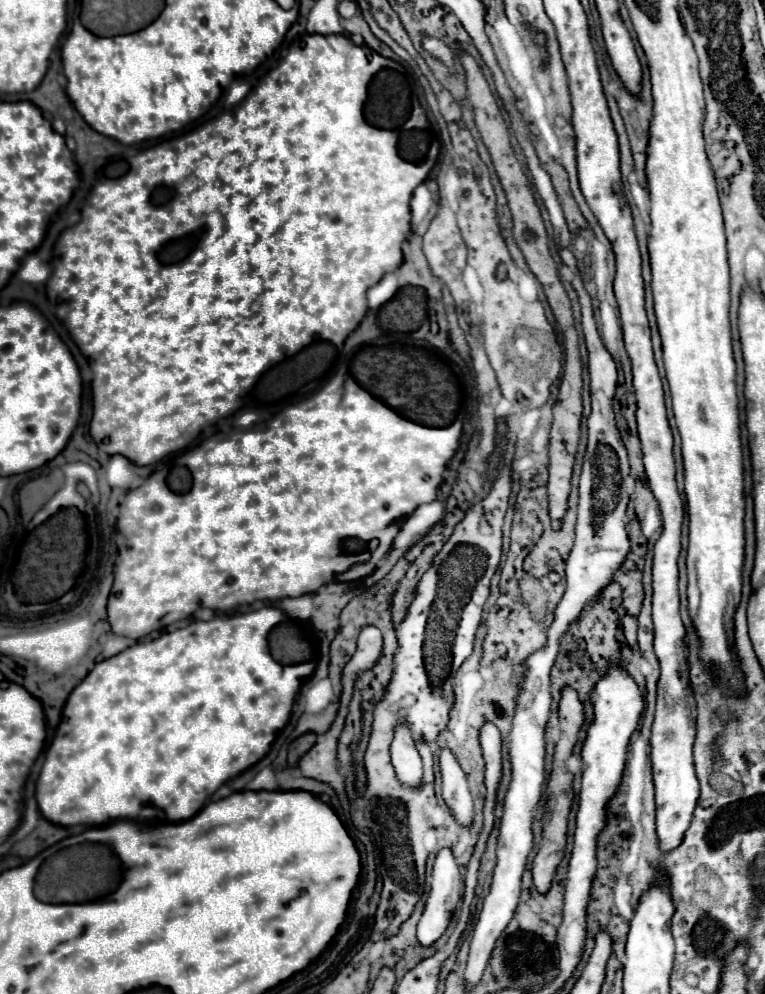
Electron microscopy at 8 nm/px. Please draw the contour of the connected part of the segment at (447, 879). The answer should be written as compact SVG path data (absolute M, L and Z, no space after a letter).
M448 848L440 850L432 868L432 890L418 922L418 942L428 948L448 928L454 908L462 898L462 876Z

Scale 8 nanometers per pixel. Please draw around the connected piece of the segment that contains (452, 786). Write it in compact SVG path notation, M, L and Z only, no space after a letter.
M442 750L440 754L440 774L442 774L442 796L448 808L452 810L452 816L460 826L470 828L474 818L472 796L468 790L466 776L450 750Z

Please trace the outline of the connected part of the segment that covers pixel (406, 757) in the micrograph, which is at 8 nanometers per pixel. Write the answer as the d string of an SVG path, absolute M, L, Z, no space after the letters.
M400 724L394 734L394 742L390 748L392 764L396 770L396 778L404 788L420 788L422 784L422 760L416 752L412 736L406 724Z

